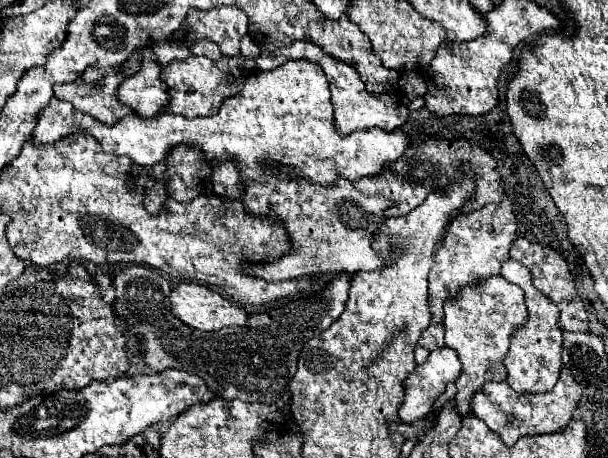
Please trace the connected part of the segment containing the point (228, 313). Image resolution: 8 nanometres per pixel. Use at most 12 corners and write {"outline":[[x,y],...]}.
{"outline":[[179,283],[175,317],[201,331],[247,325],[243,307],[199,283]]}

